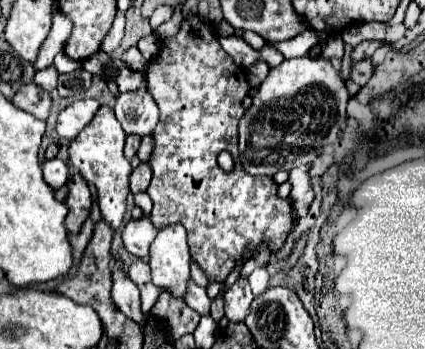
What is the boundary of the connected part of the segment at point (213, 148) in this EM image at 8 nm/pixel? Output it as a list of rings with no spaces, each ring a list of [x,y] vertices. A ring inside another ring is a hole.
[[[185,17],[179,33],[173,39],[163,41],[163,47],[157,57],[151,59],[147,67],[147,89],[159,105],[161,119],[153,131],[155,149],[151,153],[149,165],[153,169],[151,185],[147,193],[153,201],[151,223],[155,223],[157,231],[169,227],[171,223],[179,223],[187,229],[191,259],[201,267],[209,281],[223,283],[225,275],[235,269],[239,261],[243,261],[243,253],[255,253],[261,245],[265,245],[271,255],[275,255],[283,245],[287,235],[299,221],[299,215],[293,211],[291,197],[277,195],[277,183],[273,177],[253,177],[243,171],[239,163],[237,151],[237,123],[239,117],[245,115],[243,99],[249,95],[249,81],[245,69],[235,65],[235,61],[221,49],[215,29],[199,17]],[[221,151],[229,151],[235,161],[235,169],[225,173],[217,167],[217,155]]]

